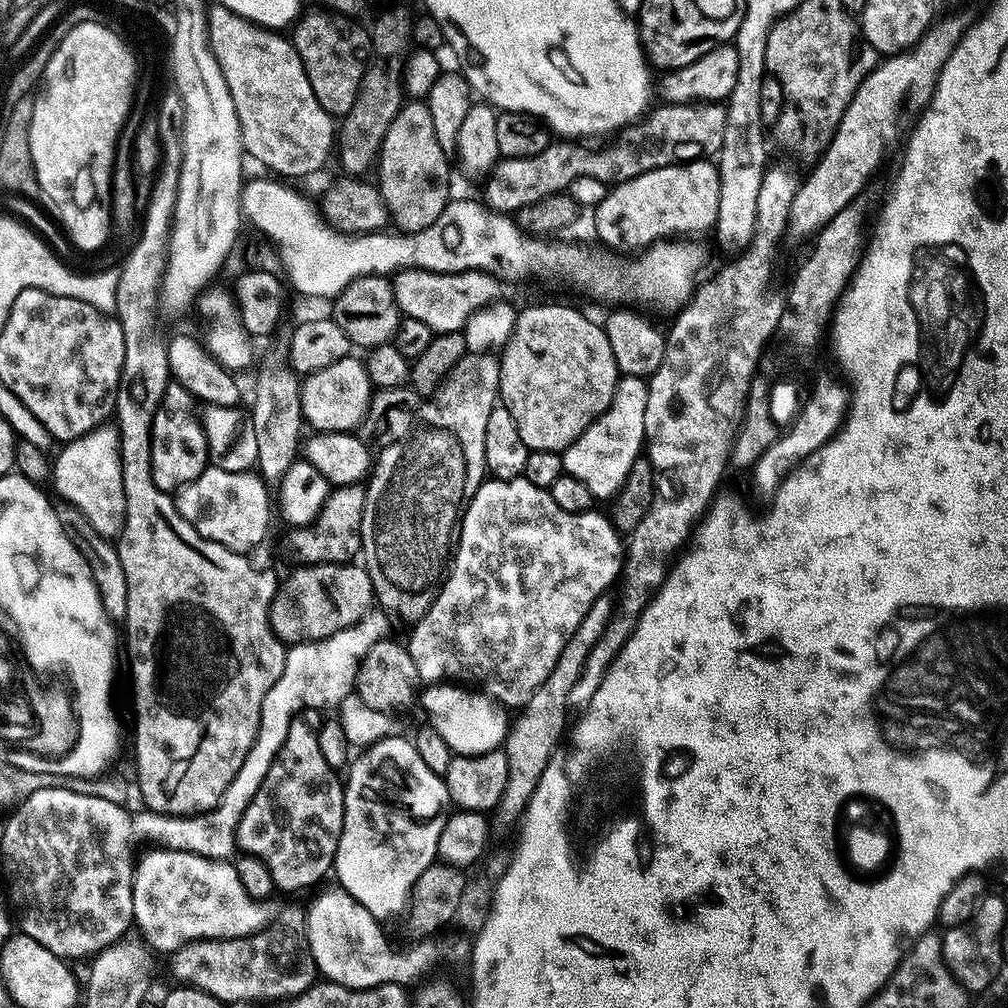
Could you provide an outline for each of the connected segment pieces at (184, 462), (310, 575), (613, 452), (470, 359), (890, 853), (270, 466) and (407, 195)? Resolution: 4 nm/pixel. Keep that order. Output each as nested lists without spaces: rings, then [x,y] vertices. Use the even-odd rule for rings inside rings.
[[[177,382],[166,386],[162,402],[152,423],[152,477],[158,490],[172,494],[176,489],[194,482],[198,474],[209,467],[208,443],[204,433],[201,413],[196,412],[198,401]]]
[[[359,563],[347,564],[304,564],[297,572],[281,583],[272,599],[272,628],[285,645],[302,644],[306,640],[325,640],[359,623],[364,616],[373,611],[376,592],[370,582],[370,574]]]
[[[621,376],[610,406],[569,448],[565,448],[564,471],[578,478],[597,500],[611,501],[616,491],[626,482],[630,466],[642,455],[644,427],[646,426],[646,394],[648,381],[643,376]]]
[[[466,354],[450,370],[448,377],[441,382],[440,389],[432,393],[421,407],[418,416],[427,416],[434,424],[447,425],[461,438],[469,442],[476,436],[486,434],[486,421],[494,406],[494,360],[491,355],[473,356]]]
[[[852,792],[852,796],[844,796],[832,852],[836,852],[838,862],[842,862],[842,866],[851,876],[885,876],[898,854],[898,826],[894,822],[894,814],[890,814],[888,803],[876,796],[868,796],[868,792]],[[863,844],[868,847],[872,856],[856,856]]]
[[[268,366],[257,378],[254,384],[254,400],[250,415],[254,422],[254,434],[257,437],[258,458],[257,471],[262,481],[270,488],[279,487],[285,476],[286,470],[298,458],[302,437],[301,430],[304,430],[303,416],[301,414],[300,380],[296,373],[289,367]]]
[[[409,99],[398,110],[394,122],[390,122],[390,130],[386,130],[386,138],[380,147],[378,161],[378,187],[382,198],[388,207],[388,215],[393,225],[397,224],[404,234],[423,234],[426,226],[442,214],[442,210],[450,203],[448,196],[448,164],[449,156],[444,153],[442,146],[438,146],[438,137],[434,134],[434,122],[430,118],[427,103],[419,99]]]

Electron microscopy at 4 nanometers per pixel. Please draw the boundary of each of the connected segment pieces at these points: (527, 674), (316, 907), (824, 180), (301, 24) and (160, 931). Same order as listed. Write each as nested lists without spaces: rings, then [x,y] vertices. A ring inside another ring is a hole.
[[[488,478],[485,479],[485,481],[485,484],[482,484],[482,482],[476,484],[474,498],[468,501],[468,507],[465,508],[462,513],[462,519],[458,525],[458,543],[455,545],[454,555],[450,560],[450,567],[447,569],[446,575],[440,585],[440,591],[437,592],[434,602],[430,606],[430,610],[426,610],[424,617],[422,617],[421,620],[411,629],[412,637],[410,637],[409,640],[406,640],[406,647],[408,653],[414,658],[414,666],[418,670],[420,679],[425,685],[437,685],[443,680],[448,682],[463,682],[468,686],[478,686],[480,692],[485,696],[491,697],[497,704],[503,706],[505,709],[513,710],[512,708],[516,708],[515,710],[520,710],[523,709],[524,703],[530,699],[536,690],[538,690],[538,686],[542,686],[542,682],[546,682],[546,678],[550,678],[550,670],[554,670],[554,662],[558,662],[558,656],[562,654],[562,650],[565,649],[566,642],[570,642],[570,636],[574,634],[574,630],[578,630],[578,622],[582,622],[582,618],[586,618],[586,610],[590,610],[590,606],[594,606],[594,598],[605,595],[605,593],[609,591],[608,587],[610,587],[615,580],[617,583],[618,577],[622,572],[626,548],[622,543],[621,533],[617,532],[611,519],[609,519],[605,513],[603,516],[599,510],[593,510],[591,512],[567,512],[566,510],[562,510],[562,506],[558,506],[558,502],[554,502],[554,498],[549,489],[534,486],[530,481],[523,478],[517,478],[515,480],[497,480],[495,478]]]
[[[338,884],[311,902],[304,921],[307,946],[319,975],[348,989],[370,989],[388,983],[408,988],[432,973],[440,959],[458,964],[471,957],[471,939],[451,932],[417,939],[416,944],[398,956],[386,940],[381,921]]]
[[[964,12],[933,19],[924,35],[912,45],[889,55],[873,72],[869,71],[850,98],[838,126],[823,145],[824,153],[808,177],[799,181],[794,202],[790,206],[788,227],[793,233],[811,237],[820,231],[834,214],[853,203],[852,200],[868,184],[868,179],[880,168],[884,155],[900,140],[900,115],[907,102],[915,110],[928,107],[936,89],[946,58],[958,46],[968,30],[970,17]]]
[[[319,10],[312,14],[305,13],[293,27],[292,41],[296,53],[302,58],[314,96],[322,108],[333,117],[342,118],[349,112],[357,100],[361,78],[364,76],[364,64],[358,58],[360,49],[367,47],[370,36],[367,29],[352,26],[343,17]]]
[[[156,846],[144,857],[137,859],[132,873],[132,893],[134,894],[135,927],[140,930],[149,948],[157,953],[171,954],[184,944],[195,940],[229,940],[253,936],[271,924],[278,915],[278,908],[272,905],[271,899],[256,900],[246,894],[242,878],[238,878],[235,863],[225,860],[207,860],[189,852],[175,852],[163,846]]]

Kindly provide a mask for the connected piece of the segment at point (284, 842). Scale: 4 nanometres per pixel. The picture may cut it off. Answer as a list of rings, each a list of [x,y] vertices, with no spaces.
[[[305,708],[299,716],[290,722],[286,730],[286,742],[278,750],[258,794],[246,806],[242,818],[236,827],[236,843],[241,853],[257,856],[270,869],[277,889],[284,892],[300,892],[311,884],[316,884],[324,875],[333,871],[336,851],[344,825],[344,785],[337,769],[331,768],[322,758],[322,749],[318,747],[318,732],[322,716],[315,708]]]

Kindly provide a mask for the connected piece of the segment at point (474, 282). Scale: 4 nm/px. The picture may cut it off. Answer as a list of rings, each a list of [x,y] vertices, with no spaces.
[[[406,268],[395,273],[392,289],[396,292],[396,305],[401,313],[410,318],[418,318],[430,326],[434,334],[459,332],[464,324],[488,304],[501,299],[501,281],[491,271],[484,272],[427,272],[421,268]]]

